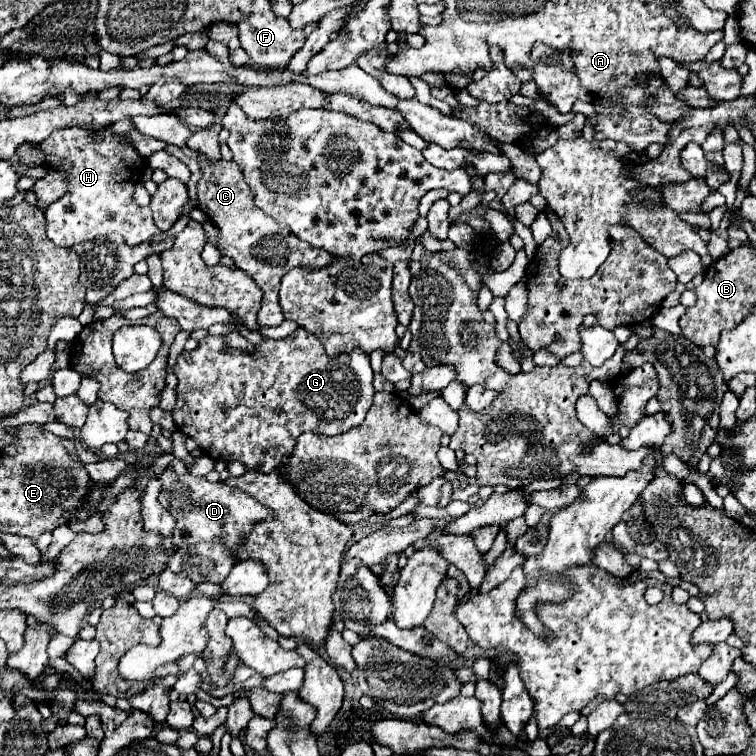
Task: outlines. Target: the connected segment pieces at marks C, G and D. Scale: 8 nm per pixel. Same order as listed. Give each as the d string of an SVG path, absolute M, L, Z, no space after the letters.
M198 154L198 160L202 172L198 180L198 208L220 230L220 238L214 238L212 244L220 250L220 254L232 258L236 266L252 276L262 288L264 300L258 312L258 324L278 326L284 322L278 304L282 276L296 266L308 266L310 270L324 268L332 262L332 256L328 252L322 252L320 248L306 244L304 240L298 240L298 236L294 236L290 228L286 228L286 224L270 220L262 210L258 210L254 204L254 192L244 180L242 166L238 166L234 160L210 162L204 154Z
M296 328L290 336L280 338L280 340L272 340L272 338L264 338L258 346L254 346L254 350L242 350L242 348L230 348L220 336L206 336L198 342L198 348L190 350L190 352L182 352L176 358L176 366L174 366L174 374L178 376L178 402L172 410L176 428L180 432L184 432L186 436L194 438L198 442L198 446L214 460L238 460L242 462L248 470L258 470L258 472L272 472L274 466L280 464L280 460L288 454L292 454L294 446L296 446L296 438L302 432L316 432L316 434L324 434L324 436L334 436L334 434L342 434L346 430L350 430L352 426L358 426L364 422L366 412L370 410L372 404L372 396L374 396L374 386L372 386L372 366L370 366L370 356L366 352L362 352L360 348L354 348L352 354L338 354L334 358L328 358L326 350L322 348L322 344L310 336L310 332L306 332L304 328Z
M164 470L160 474L162 492L160 492L160 504L170 510L176 518L176 530L174 530L174 546L184 544L198 544L198 542L210 542L210 540L224 540L226 546L232 550L242 544L246 532L258 522L266 520L266 516L272 516L272 512L258 504L252 496L246 496L246 492L238 492L238 488L230 488L222 480L212 484L202 476L176 476L170 470Z

